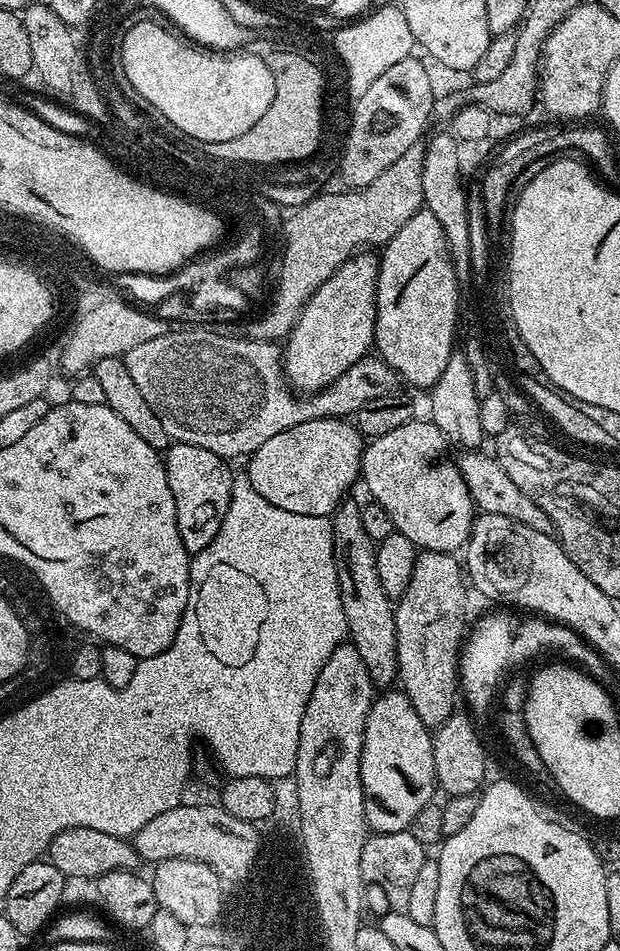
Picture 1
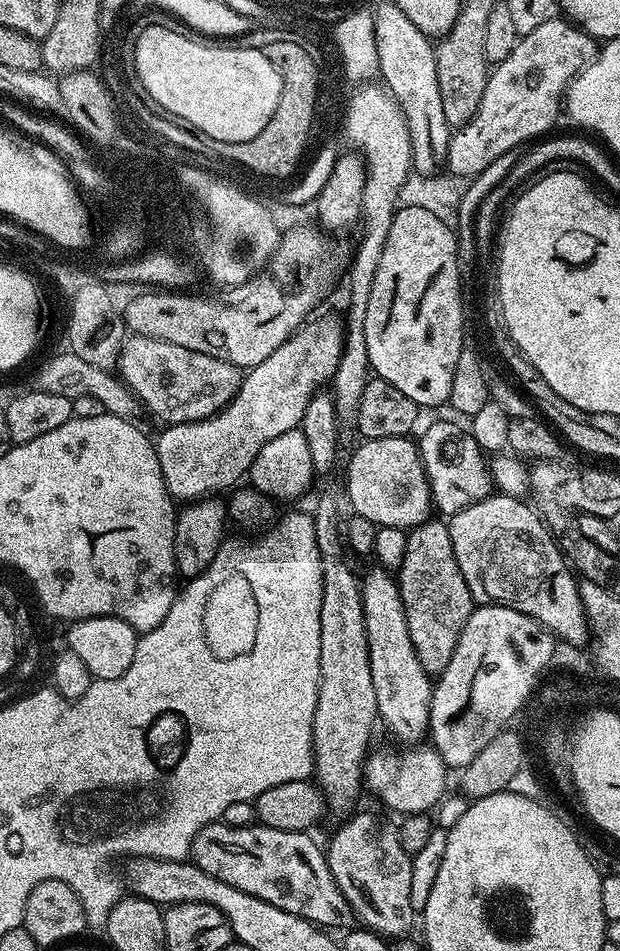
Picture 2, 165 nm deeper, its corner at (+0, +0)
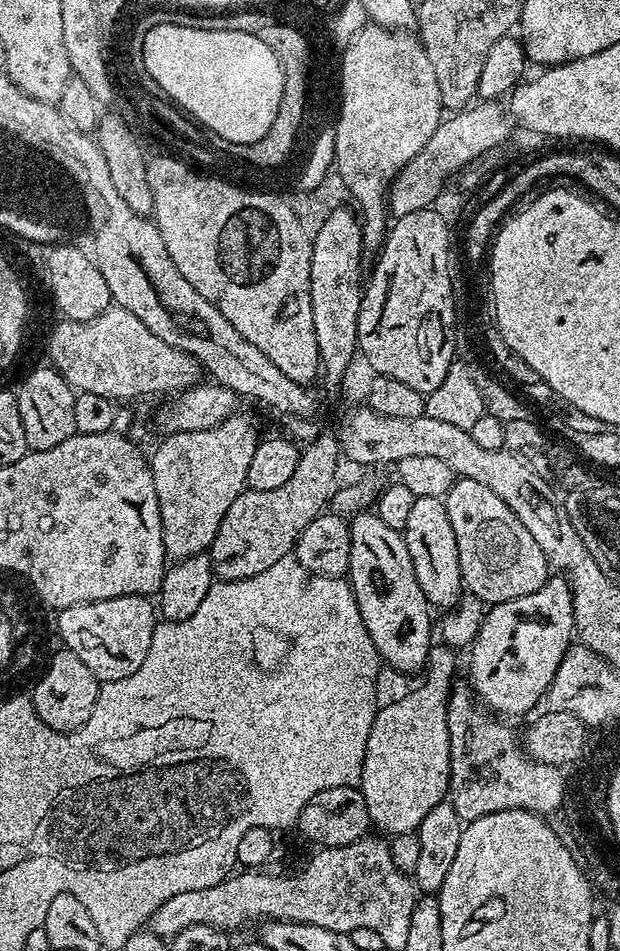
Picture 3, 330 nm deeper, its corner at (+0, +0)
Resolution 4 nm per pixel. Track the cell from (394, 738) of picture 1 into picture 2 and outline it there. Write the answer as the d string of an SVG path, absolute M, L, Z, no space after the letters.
M372 566L368 573L363 573L360 582L360 593L362 594L362 606L364 607L364 621L366 622L366 642L370 650L370 678L374 678L374 698L376 699L376 715L379 723L384 724L384 728L396 740L401 740L401 745L415 746L419 745L421 741L429 735L430 710L431 710L431 696L433 690L433 681L430 675L425 671L422 663L418 660L418 654L415 653L414 644L410 640L410 631L406 622L406 610L403 609L402 598L400 597L399 586L397 584L397 577L393 575L389 569L381 568L379 566Z

